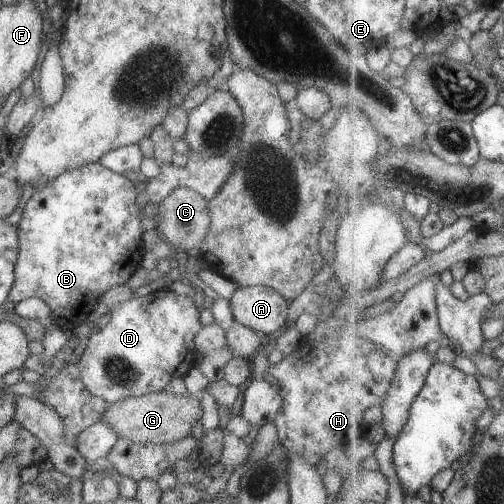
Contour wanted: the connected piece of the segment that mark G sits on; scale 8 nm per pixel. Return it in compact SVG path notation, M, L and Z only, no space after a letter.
M160 390L110 404L100 421L114 426L116 434L130 442L177 443L191 435L194 422L202 420L203 410L200 401L199 395L194 396L188 393L178 396L178 394Z

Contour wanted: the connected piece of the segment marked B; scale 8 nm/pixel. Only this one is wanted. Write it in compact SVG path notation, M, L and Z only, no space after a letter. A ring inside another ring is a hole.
M84 164L60 174L36 188L26 202L17 232L20 252L15 266L15 282L11 298L22 301L29 297L44 300L51 311L52 326L78 327L99 299L110 288L125 285L140 269L145 242L142 239L142 212L138 208L138 190L123 173L114 173L102 164Z

